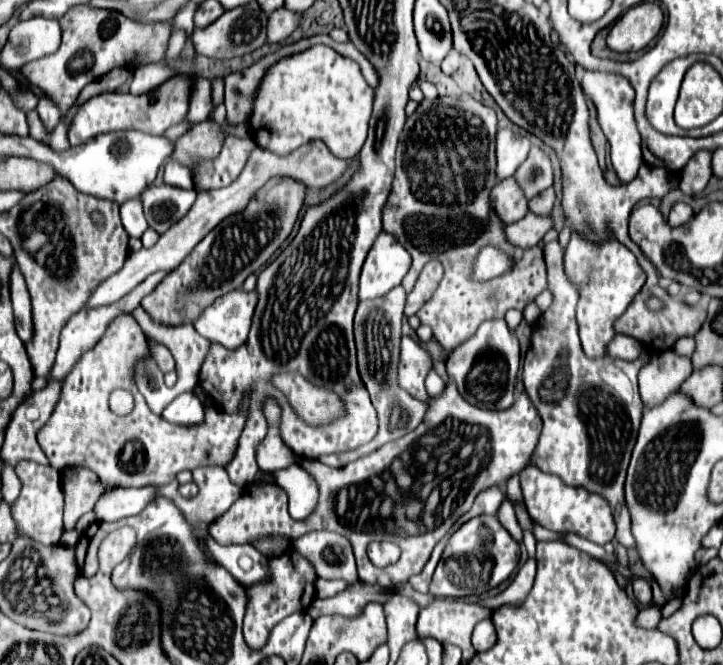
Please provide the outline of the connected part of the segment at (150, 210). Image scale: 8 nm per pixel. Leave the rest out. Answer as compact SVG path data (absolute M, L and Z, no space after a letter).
M168 184L148 186L140 194L148 226L158 234L164 234L172 224L182 220L186 212L192 208L194 200L196 200L194 190L182 190Z

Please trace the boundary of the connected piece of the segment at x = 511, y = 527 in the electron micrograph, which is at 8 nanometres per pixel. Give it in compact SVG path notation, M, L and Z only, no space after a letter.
M504 500L498 508L498 520L504 524L504 528L518 540L522 542L522 528L518 526L516 522L516 516L514 516L514 506L510 500Z

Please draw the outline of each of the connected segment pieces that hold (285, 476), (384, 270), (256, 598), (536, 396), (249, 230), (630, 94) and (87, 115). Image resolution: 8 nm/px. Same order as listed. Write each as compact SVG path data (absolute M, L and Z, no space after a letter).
M290 464L288 468L282 468L278 472L272 472L276 484L280 484L290 498L290 516L296 520L302 520L304 516L312 514L316 508L318 492L316 482L304 472L302 466Z
M380 232L380 244L374 244L366 256L360 276L360 298L378 298L402 282L410 268L410 254L396 236Z
M286 550L282 556L272 556L270 558L270 576L272 576L270 582L246 588L248 610L246 610L243 621L243 636L250 648L264 646L264 640L268 638L268 632L272 630L272 626L276 626L296 610L308 608L316 594L314 568L300 554L296 554L296 550Z
M558 242L546 244L544 260L552 304L544 314L540 314L536 324L532 324L530 348L522 370L524 390L542 418L542 432L530 464L538 466L542 472L558 474L568 486L580 486L602 496L614 512L618 544L634 548L630 514L624 504L624 478L644 412L638 396L638 372L646 364L648 356L634 362L608 356L588 358L578 338L578 292L564 274L562 246Z
M268 180L244 212L218 224L178 268L168 272L164 280L142 298L142 308L162 324L180 326L184 322L194 322L216 298L240 288L250 272L258 272L264 264L268 264L274 252L290 236L304 206L304 196L306 188L294 180Z
M586 72L582 80L582 90L594 102L598 124L612 146L612 166L618 178L628 184L636 178L638 168L642 166L642 138L634 120L634 88L628 84L628 80L616 74Z
M176 76L168 80L164 86L158 88L158 92L164 92L164 106L154 106L152 94L118 94L118 92L102 92L98 96L92 96L86 104L80 104L78 112L74 114L70 126L68 126L68 140L72 146L84 144L88 138L104 134L104 132L116 132L116 130L128 130L136 128L140 132L148 132L154 136L160 136L166 128L172 124L178 124L184 120L188 112L188 100L190 100L190 78L188 76Z

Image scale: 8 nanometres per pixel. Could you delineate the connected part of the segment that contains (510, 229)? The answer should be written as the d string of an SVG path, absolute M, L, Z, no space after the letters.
M526 214L522 220L518 220L516 224L510 224L504 228L506 240L518 248L532 248L536 244L540 244L542 236L552 228L552 218L550 216L532 216Z

